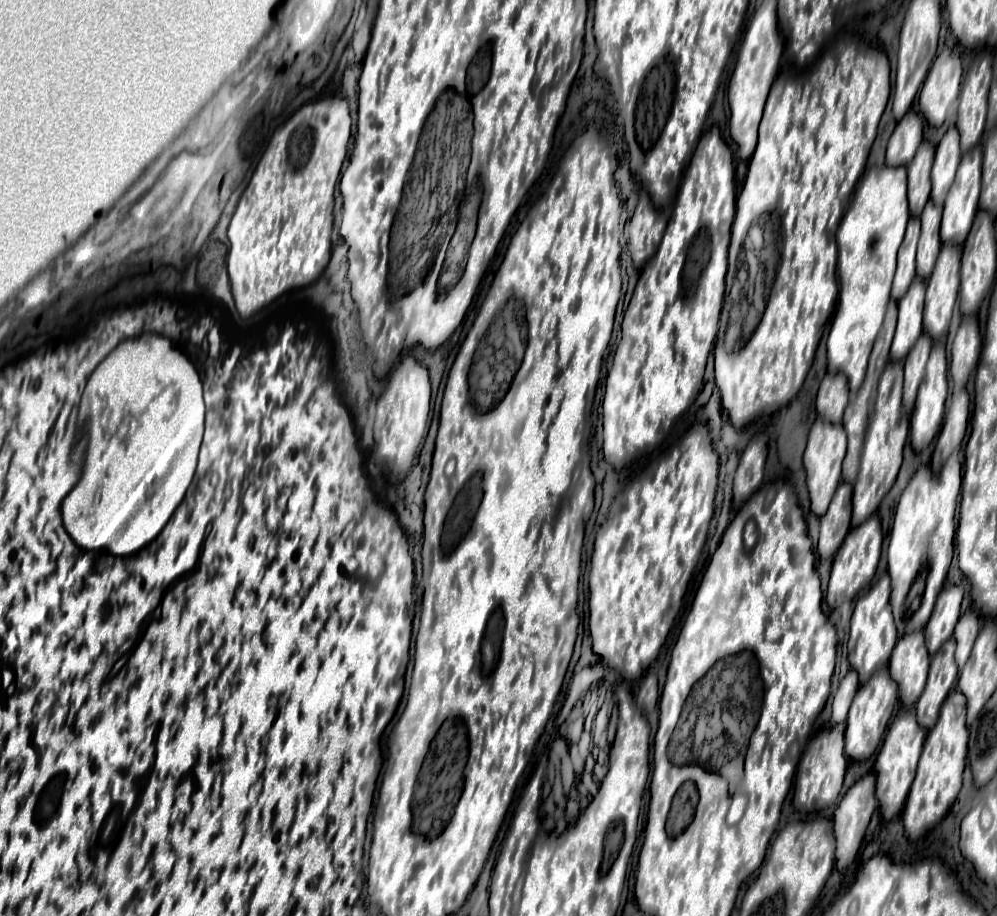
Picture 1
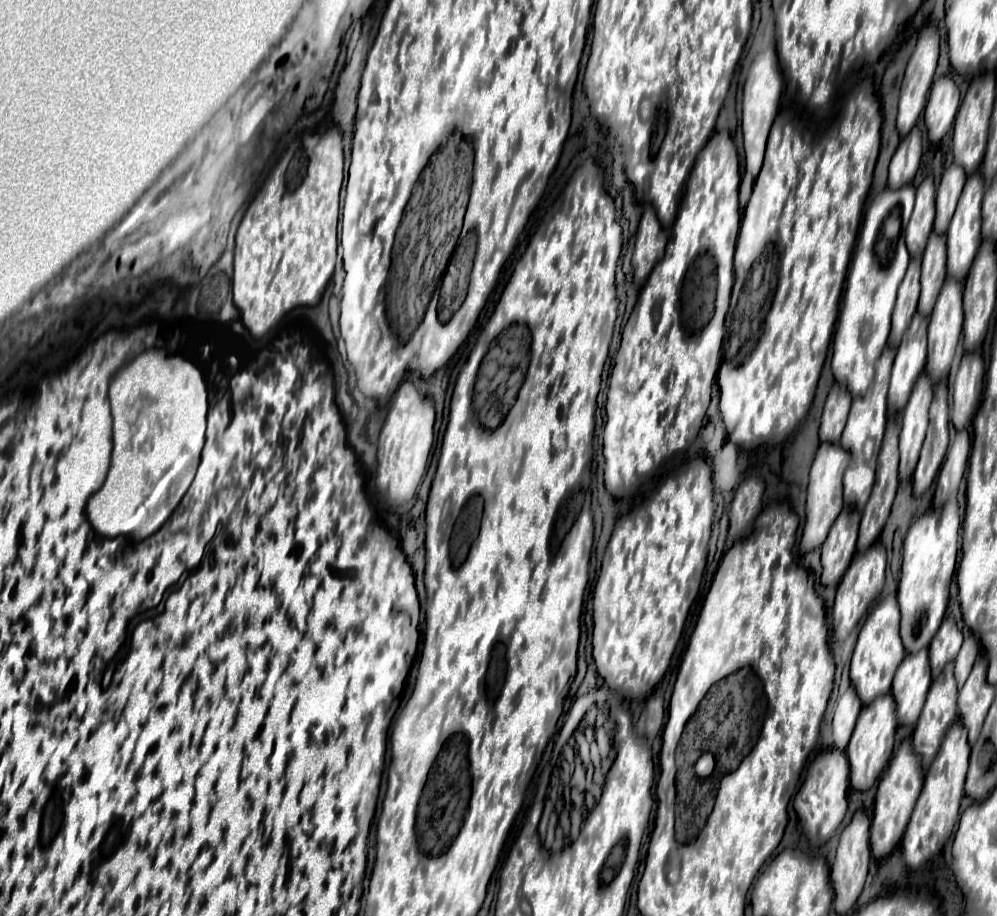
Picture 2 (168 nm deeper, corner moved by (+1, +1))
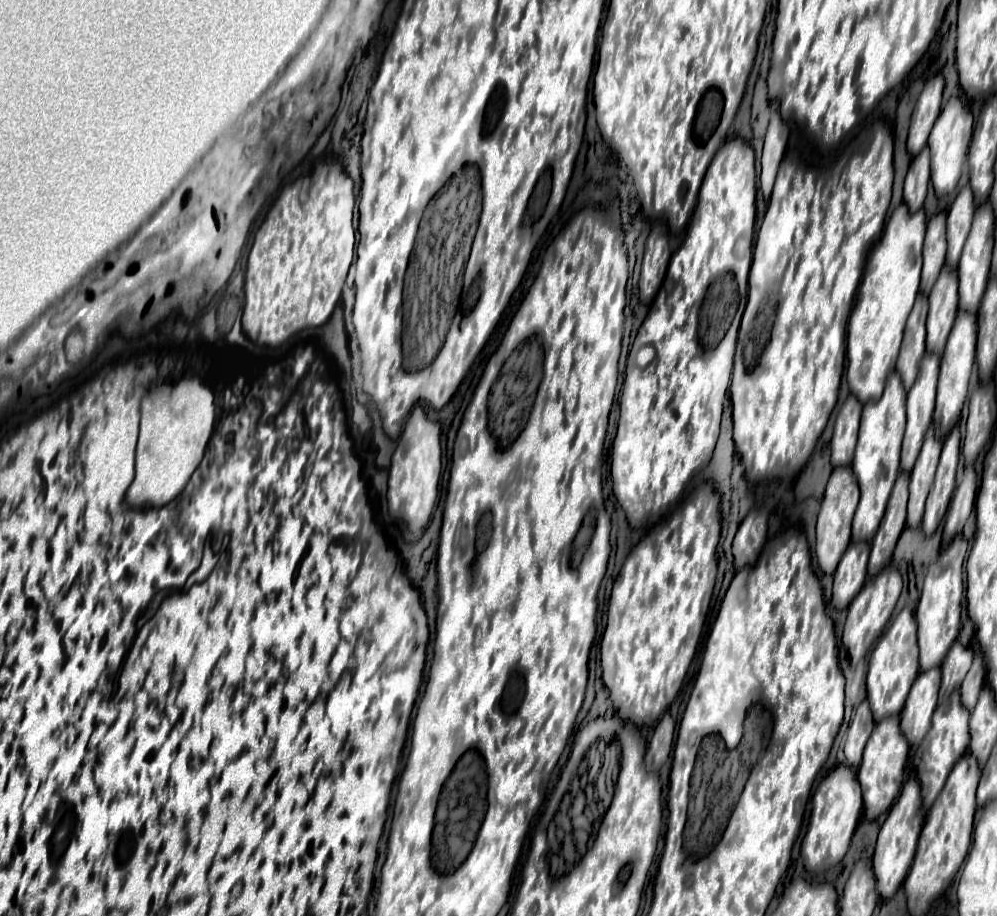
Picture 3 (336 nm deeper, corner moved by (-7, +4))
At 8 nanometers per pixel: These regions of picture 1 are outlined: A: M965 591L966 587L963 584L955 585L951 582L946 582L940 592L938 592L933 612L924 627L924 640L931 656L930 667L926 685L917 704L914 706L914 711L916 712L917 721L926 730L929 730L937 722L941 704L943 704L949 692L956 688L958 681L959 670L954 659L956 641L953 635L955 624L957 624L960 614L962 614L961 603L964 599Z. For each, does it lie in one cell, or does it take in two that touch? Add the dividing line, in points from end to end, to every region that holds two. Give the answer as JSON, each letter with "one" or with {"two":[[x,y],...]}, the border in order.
{"A":{"two":[[952,636],[941,646],[931,656]]}}

